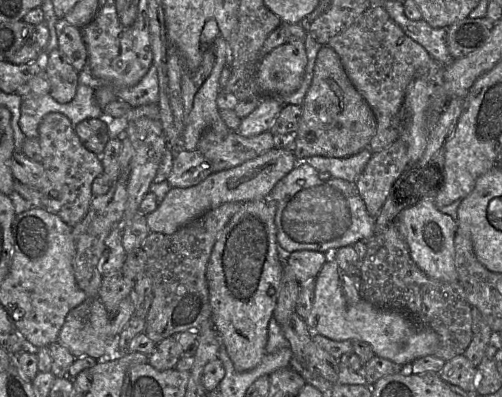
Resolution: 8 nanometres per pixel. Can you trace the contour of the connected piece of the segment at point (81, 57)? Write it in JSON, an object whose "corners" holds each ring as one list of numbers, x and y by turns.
{"corners":[[58,19,55,24,58,49,65,55,67,62,77,71,87,65,87,50,82,39,81,29]]}

